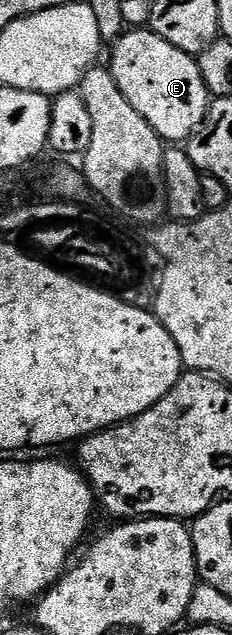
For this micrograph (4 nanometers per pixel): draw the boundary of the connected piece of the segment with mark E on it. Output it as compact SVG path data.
M129 29L112 44L113 56L107 60L107 66L113 72L115 85L131 101L131 109L155 129L162 141L181 145L199 129L209 112L211 96L199 73L196 58L183 49L175 49L171 41L163 41L154 31L148 29Z

